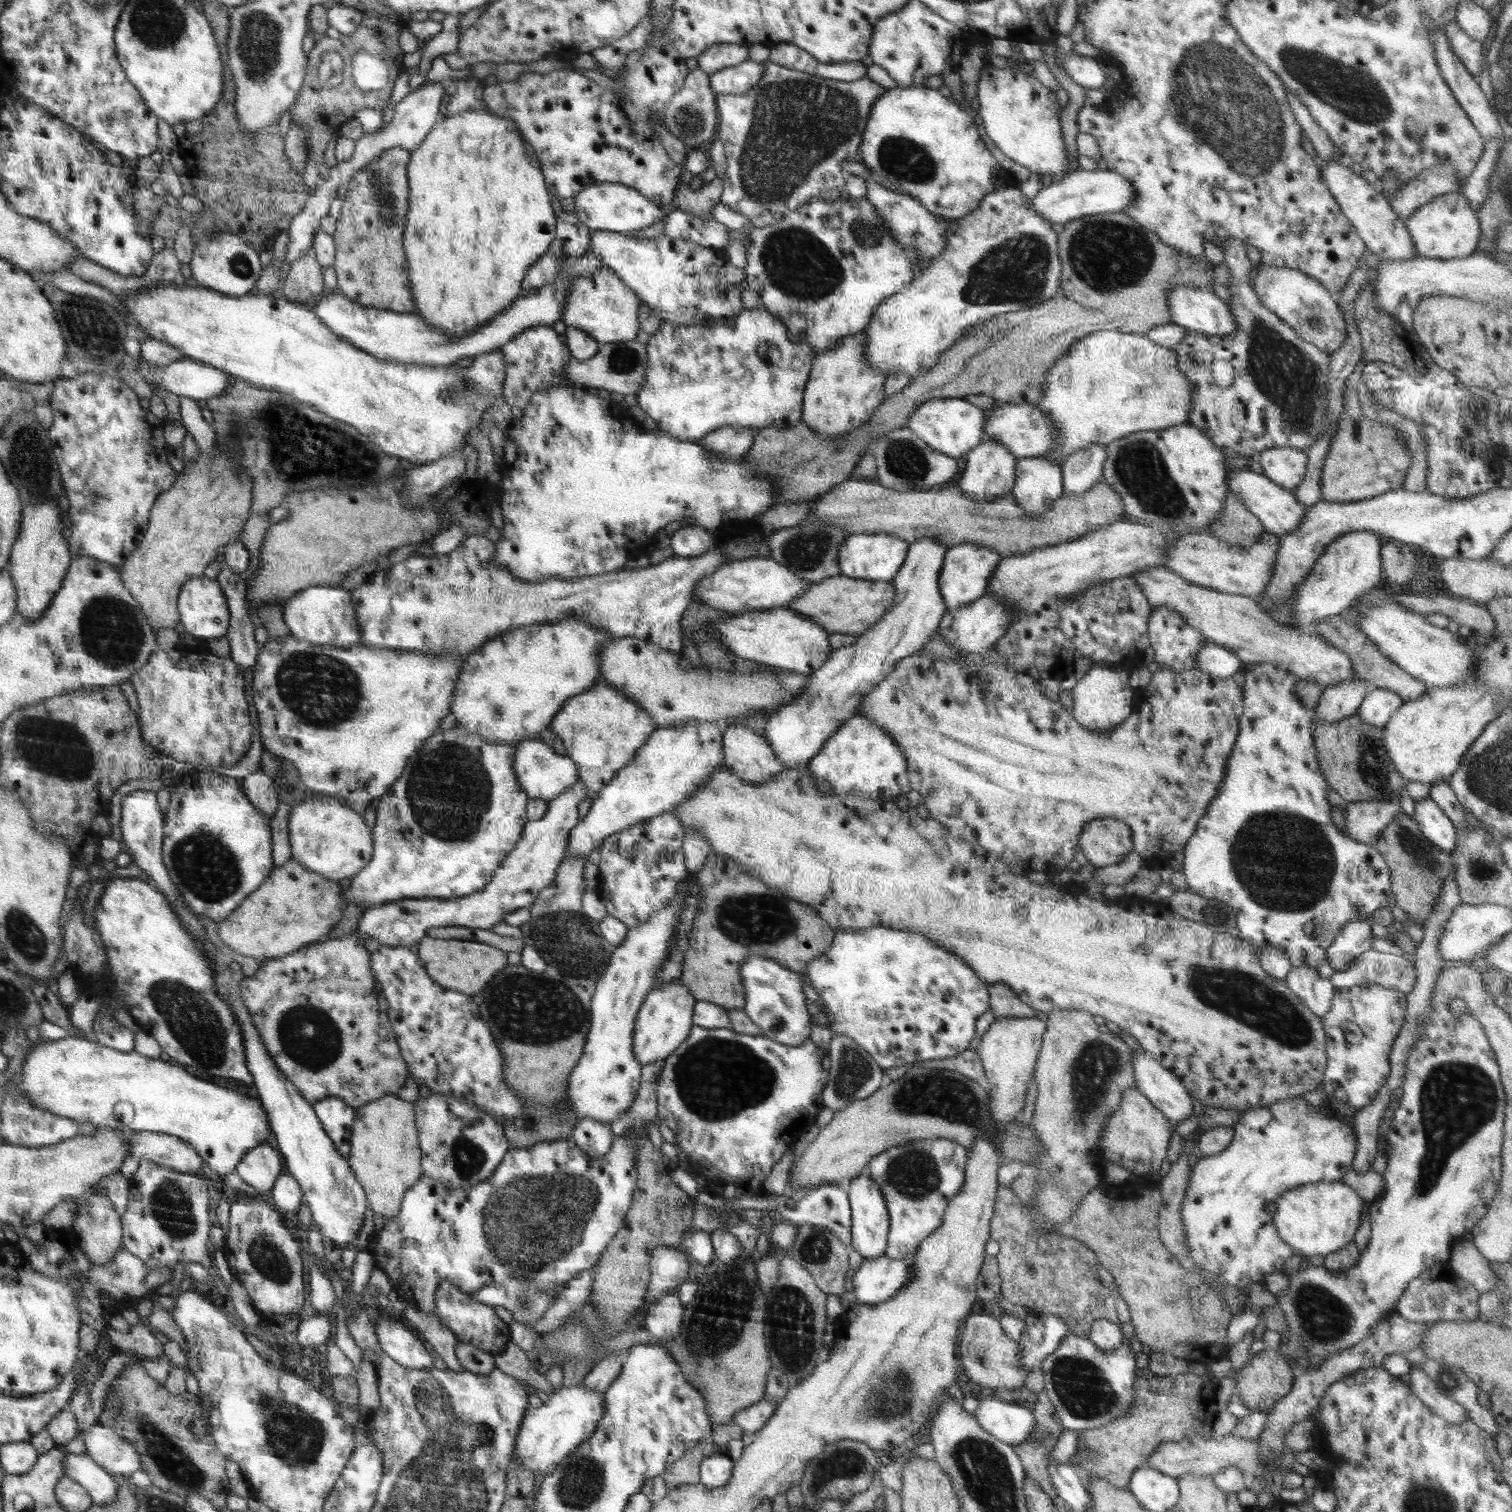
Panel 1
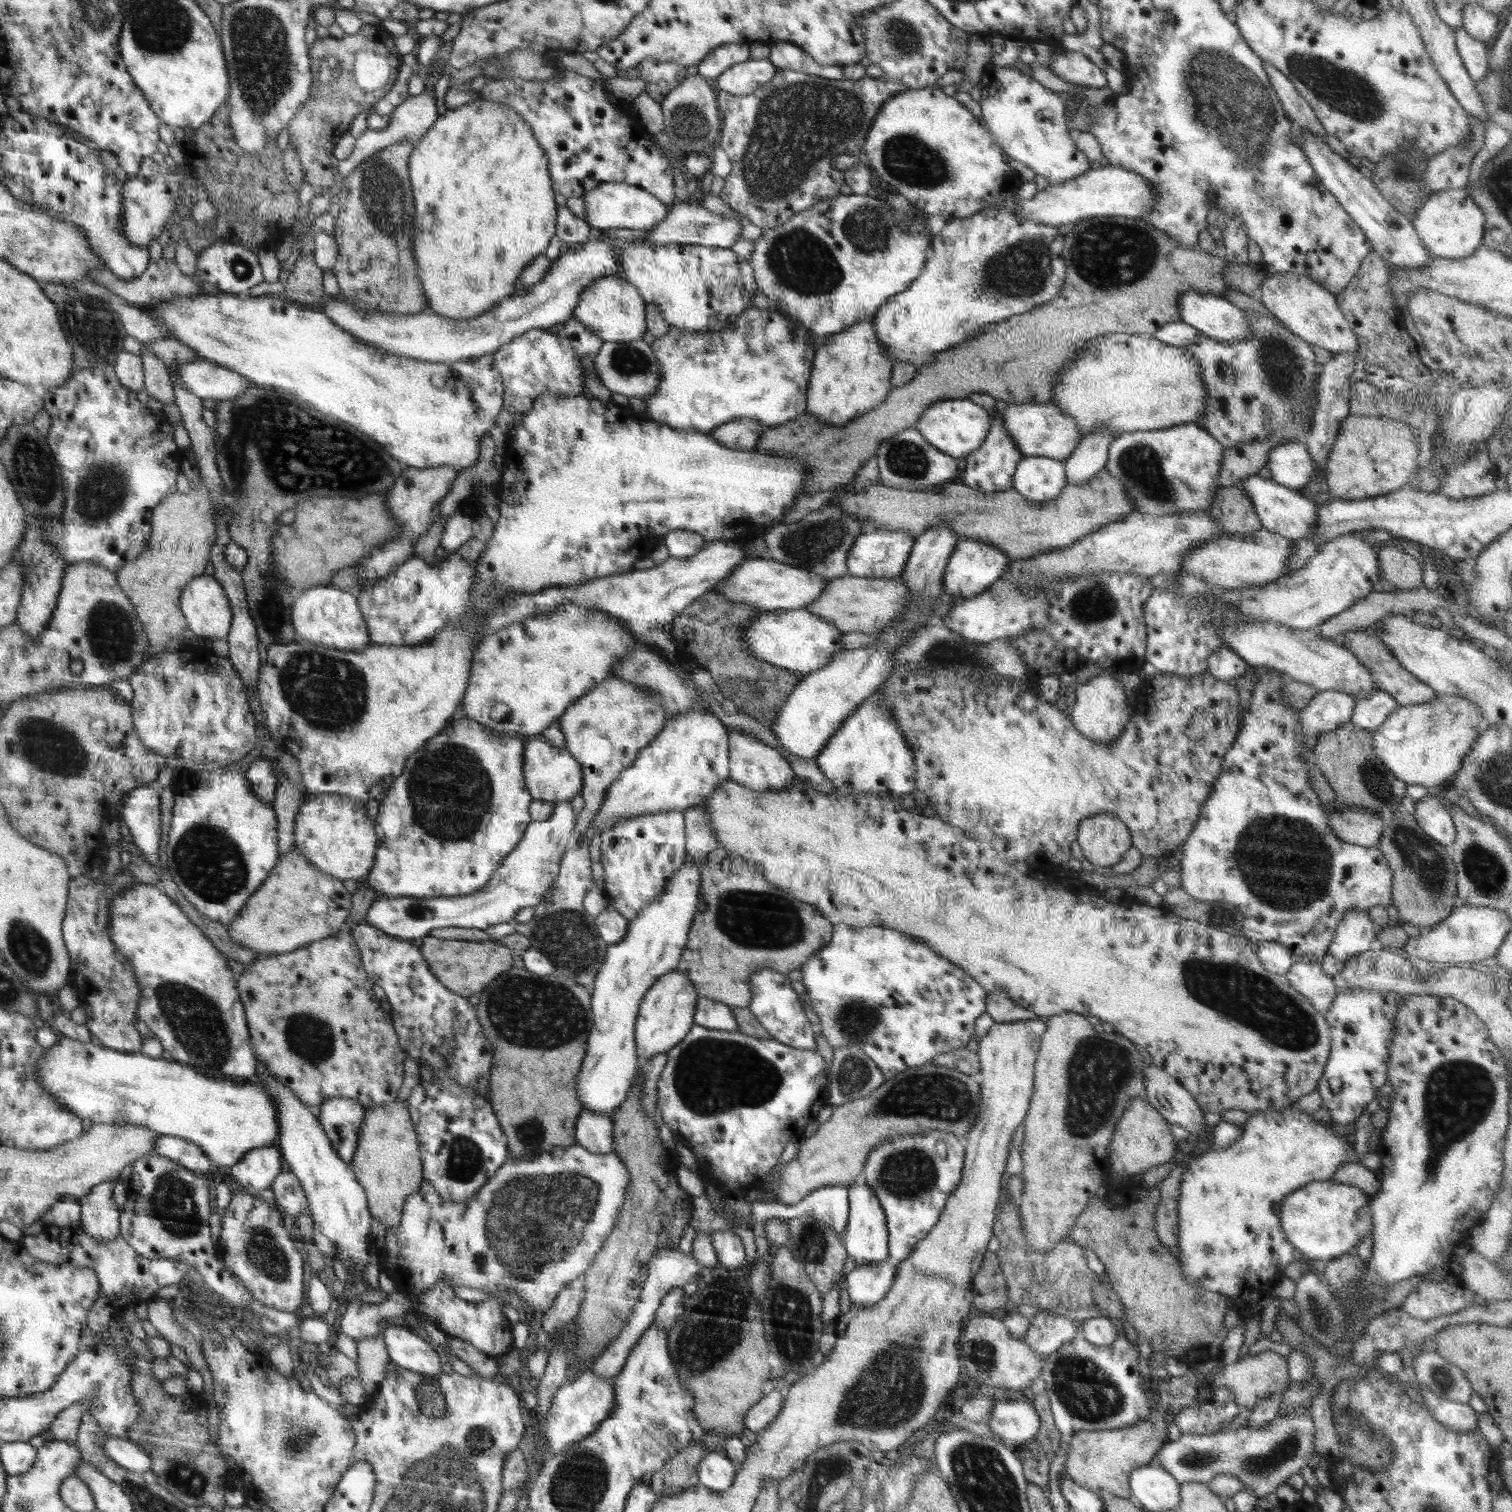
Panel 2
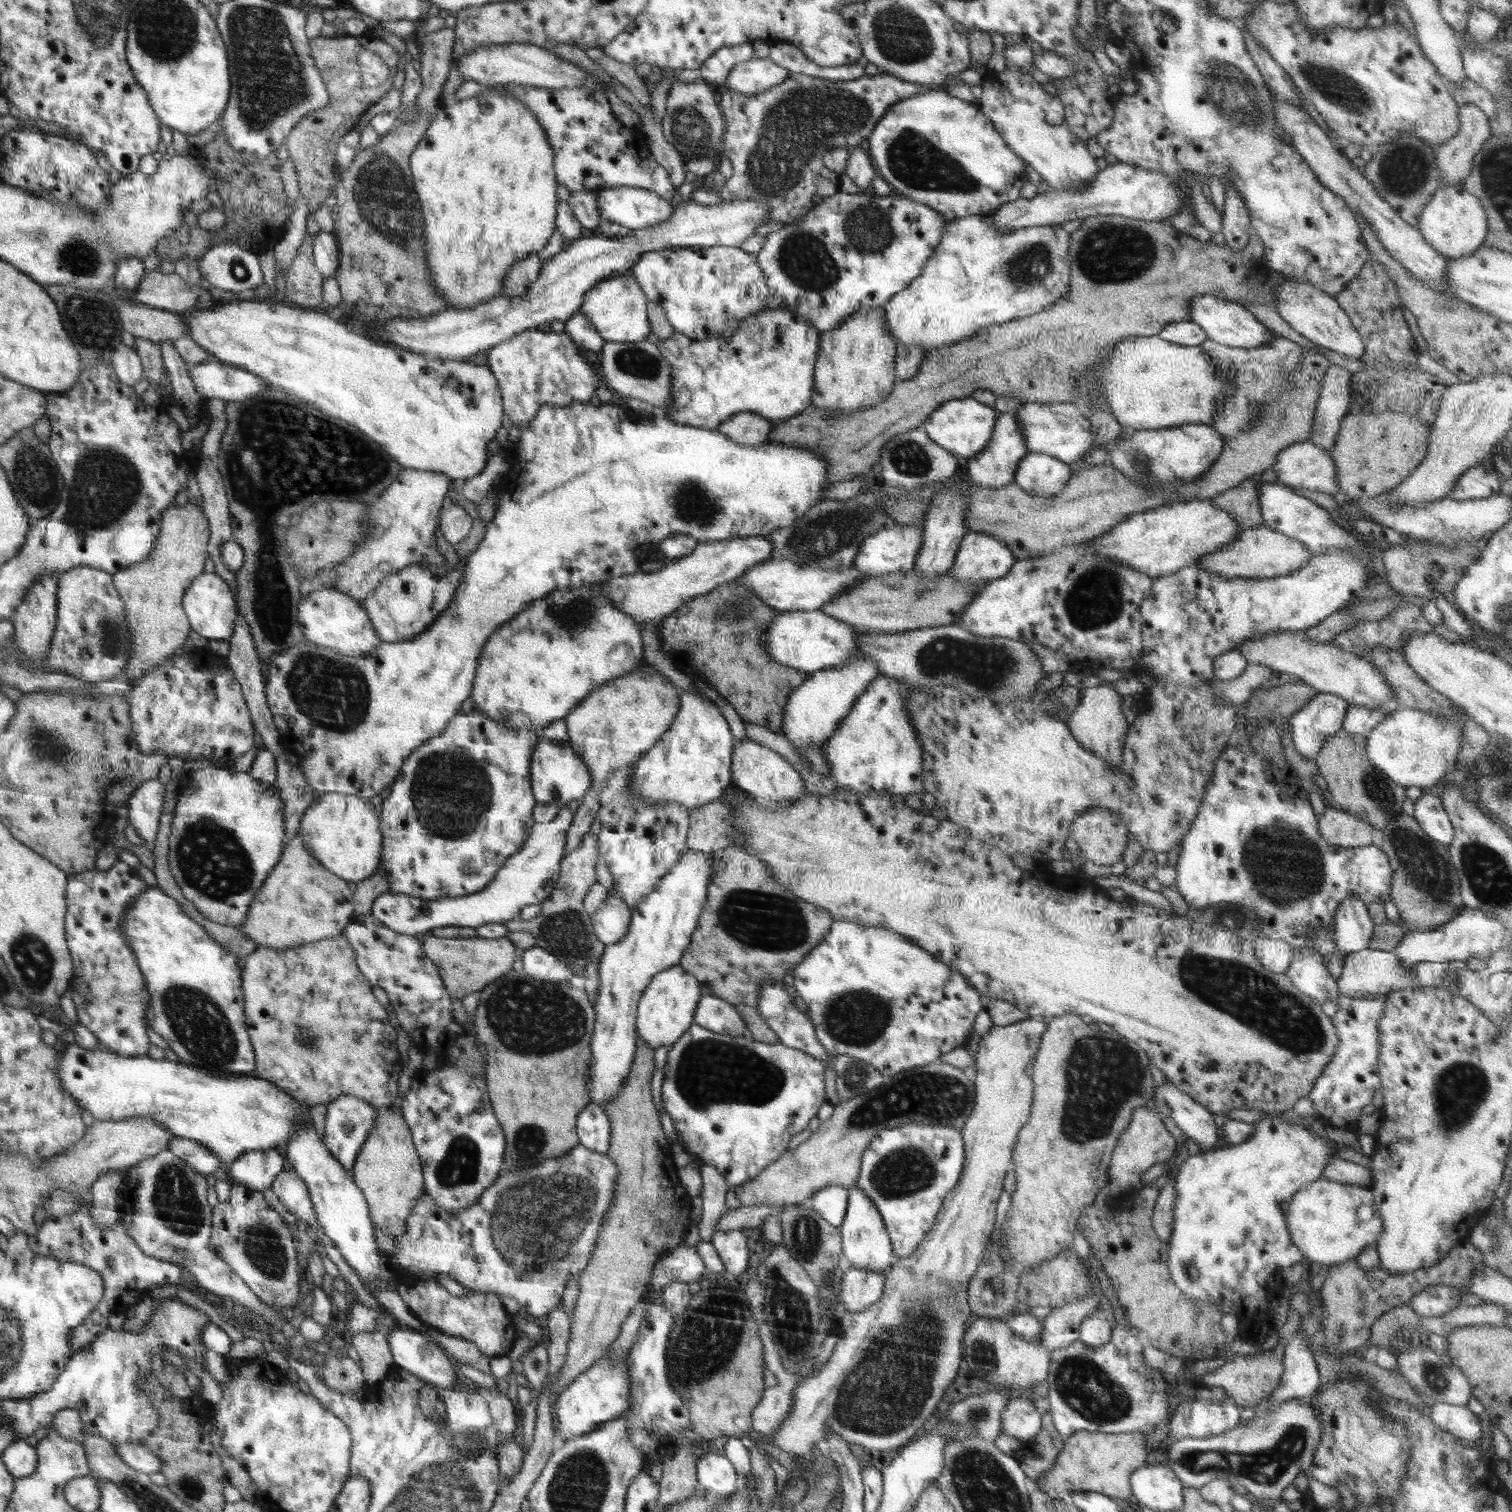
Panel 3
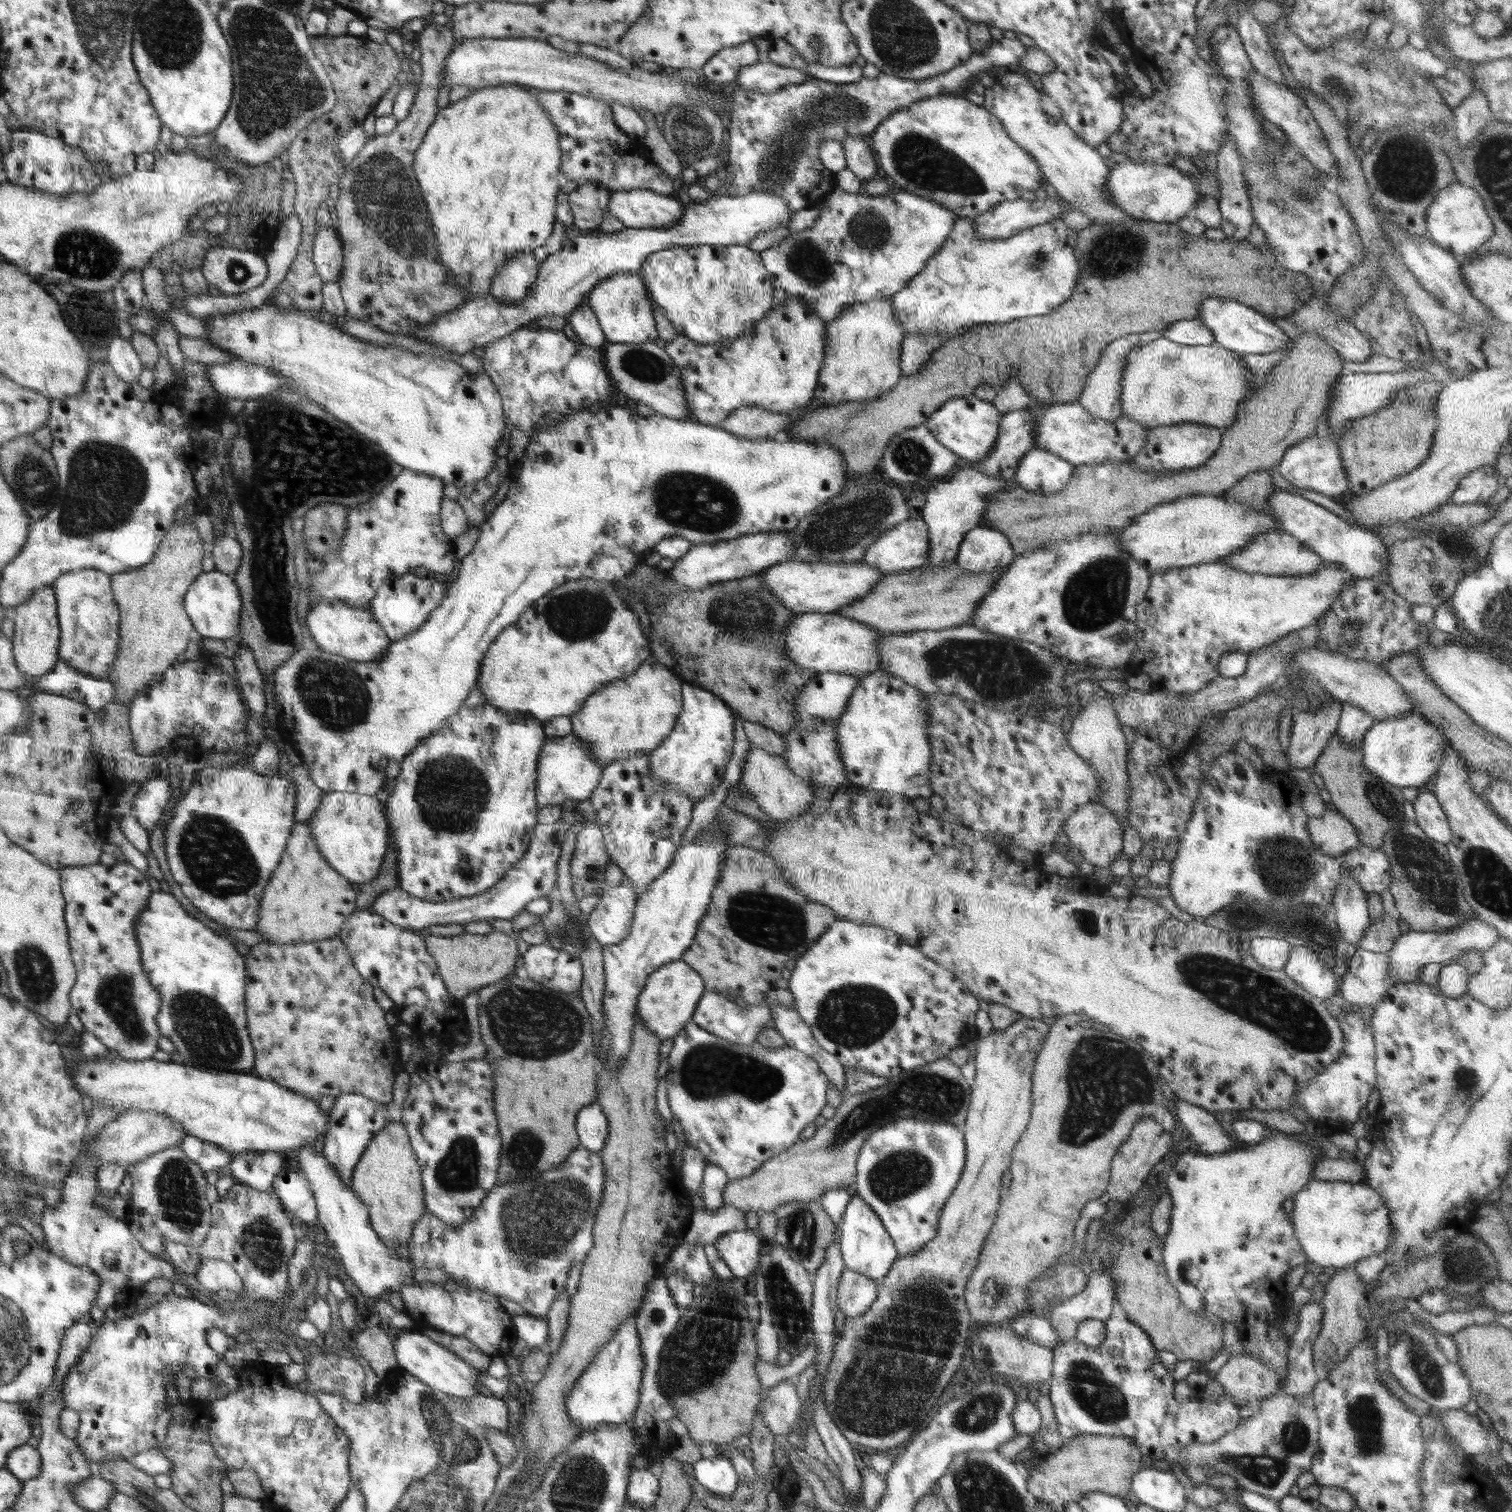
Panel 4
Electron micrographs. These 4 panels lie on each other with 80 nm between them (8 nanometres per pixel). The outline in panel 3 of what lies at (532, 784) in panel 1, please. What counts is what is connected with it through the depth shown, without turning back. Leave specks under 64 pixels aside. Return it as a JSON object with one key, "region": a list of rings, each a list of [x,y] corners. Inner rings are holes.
{"region":[[[541,735],[542,744],[538,744],[538,756],[534,756],[534,796],[538,796],[538,803],[557,804],[566,806],[567,802],[577,800],[588,794],[592,788],[592,773],[588,763],[569,744],[569,742],[551,742]]]}

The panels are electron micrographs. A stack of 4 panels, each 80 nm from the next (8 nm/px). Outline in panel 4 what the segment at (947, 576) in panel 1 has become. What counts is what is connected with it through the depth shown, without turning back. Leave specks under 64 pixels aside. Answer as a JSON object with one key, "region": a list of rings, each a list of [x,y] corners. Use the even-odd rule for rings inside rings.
{"region":[[[983,524],[969,530],[959,545],[955,563],[964,572],[995,572],[1016,557],[1007,536]]]}

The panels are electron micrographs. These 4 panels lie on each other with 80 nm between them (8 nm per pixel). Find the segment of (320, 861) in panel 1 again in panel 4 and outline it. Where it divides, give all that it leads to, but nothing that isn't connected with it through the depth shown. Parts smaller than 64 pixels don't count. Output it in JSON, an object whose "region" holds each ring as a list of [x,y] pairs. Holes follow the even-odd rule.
{"region":[[[325,792],[318,808],[307,819],[310,832],[314,832],[313,839],[318,840],[317,848],[322,848],[321,855],[326,856],[329,865],[346,880],[362,884],[378,876],[390,843],[386,809],[385,802],[378,802],[372,796],[355,792]]]}

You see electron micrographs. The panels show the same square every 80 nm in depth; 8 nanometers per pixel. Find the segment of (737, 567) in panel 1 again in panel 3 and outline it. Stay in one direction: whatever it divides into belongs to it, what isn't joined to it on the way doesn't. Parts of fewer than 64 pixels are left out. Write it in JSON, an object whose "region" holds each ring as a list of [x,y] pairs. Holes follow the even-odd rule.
{"region":[[[770,559],[764,563],[748,567],[736,580],[737,584],[749,588],[750,593],[756,595],[756,599],[766,602],[768,607],[782,611],[816,611],[824,604],[830,604],[834,597],[840,596],[846,589],[853,587],[867,579],[861,570],[853,566],[844,570],[832,570],[829,568],[816,568],[802,564],[794,564],[791,560]]]}

